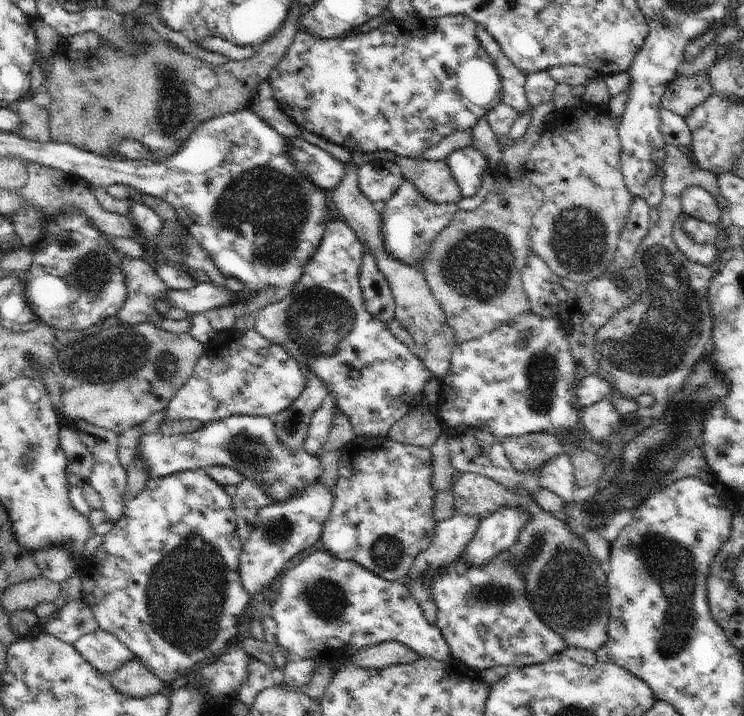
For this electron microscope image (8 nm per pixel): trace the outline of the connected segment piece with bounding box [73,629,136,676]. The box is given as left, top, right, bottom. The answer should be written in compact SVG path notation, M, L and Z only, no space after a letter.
M99 629L82 636L74 645L78 653L102 675L116 673L124 667L134 654L114 634Z

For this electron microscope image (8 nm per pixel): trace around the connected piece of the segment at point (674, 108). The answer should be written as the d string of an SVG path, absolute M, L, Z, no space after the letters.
M707 71L691 78L684 76L671 81L661 99L660 108L684 118L712 93Z

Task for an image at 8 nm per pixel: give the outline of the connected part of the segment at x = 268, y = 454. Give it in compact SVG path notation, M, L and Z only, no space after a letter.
M231 415L207 423L188 436L146 434L140 438L137 450L136 457L146 464L151 478L160 479L186 470L226 466L256 481L271 498L271 504L287 502L294 494L315 484L323 470L318 456L310 455L303 448L292 451L282 446L273 418L257 415Z

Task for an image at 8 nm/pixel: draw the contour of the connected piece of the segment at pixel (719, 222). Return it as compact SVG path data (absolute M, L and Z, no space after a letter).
M689 187L681 195L681 211L697 220L712 224L716 233L722 230L725 222L717 201L704 187Z

